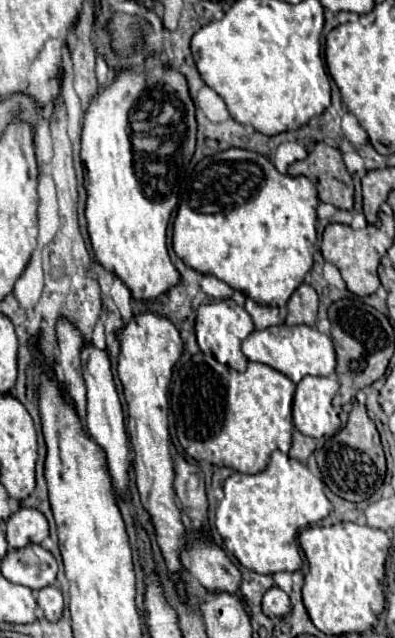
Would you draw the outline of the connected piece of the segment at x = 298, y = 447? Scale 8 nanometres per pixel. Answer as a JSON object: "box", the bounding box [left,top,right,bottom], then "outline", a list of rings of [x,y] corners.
{"box":[288,430,316,464],"outline":[[[294,430],[292,448],[290,448],[288,456],[290,456],[290,458],[296,458],[296,460],[302,462],[302,464],[306,464],[308,456],[314,452],[314,448],[316,448],[316,440],[314,440],[314,438],[308,438],[308,436],[300,434],[298,430]]]}

